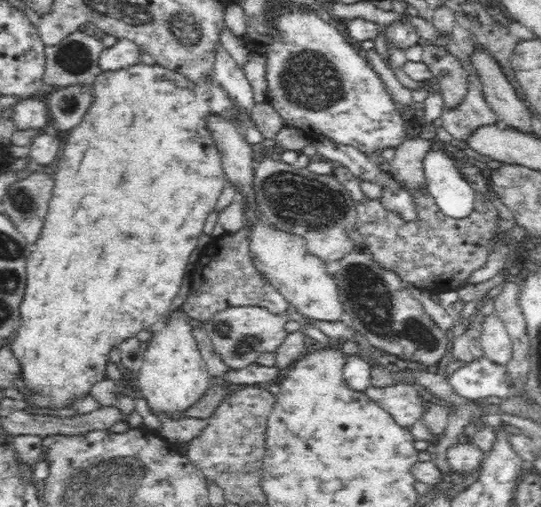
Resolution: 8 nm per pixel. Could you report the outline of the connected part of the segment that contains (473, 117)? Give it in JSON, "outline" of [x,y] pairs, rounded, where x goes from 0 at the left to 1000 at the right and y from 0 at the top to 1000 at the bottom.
{"outline":[[[872,158],[861,183],[839,211],[821,207],[813,237],[819,252],[837,268],[839,282],[850,284],[876,252],[915,243],[921,229],[900,205],[891,174]]]}

